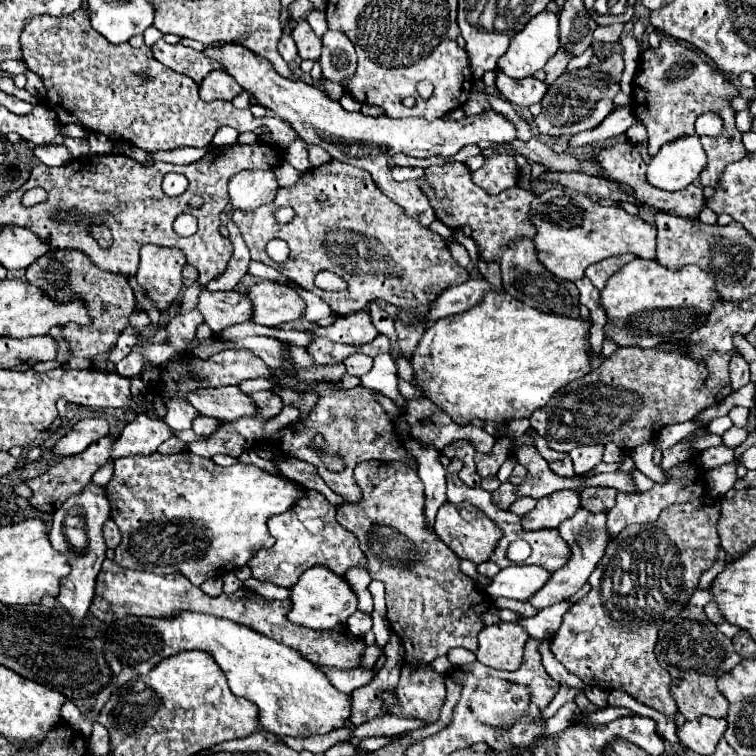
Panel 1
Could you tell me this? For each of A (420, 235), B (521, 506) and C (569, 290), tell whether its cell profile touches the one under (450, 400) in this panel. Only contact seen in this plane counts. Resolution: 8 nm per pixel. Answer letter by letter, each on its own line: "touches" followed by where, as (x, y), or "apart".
A: touches (419, 342)
B: apart
C: touches (537, 308)

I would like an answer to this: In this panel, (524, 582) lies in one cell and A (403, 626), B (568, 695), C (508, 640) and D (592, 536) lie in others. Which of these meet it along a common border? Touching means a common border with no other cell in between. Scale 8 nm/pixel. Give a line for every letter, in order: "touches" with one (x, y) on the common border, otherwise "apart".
A: touches (488, 594)
B: apart
C: apart
D: touches (540, 587)

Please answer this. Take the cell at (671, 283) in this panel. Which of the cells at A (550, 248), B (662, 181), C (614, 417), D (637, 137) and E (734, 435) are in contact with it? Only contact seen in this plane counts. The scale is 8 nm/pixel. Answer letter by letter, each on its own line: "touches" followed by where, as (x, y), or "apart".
A: touches (645, 258)
B: apart
C: touches (638, 346)
D: apart
E: apart

